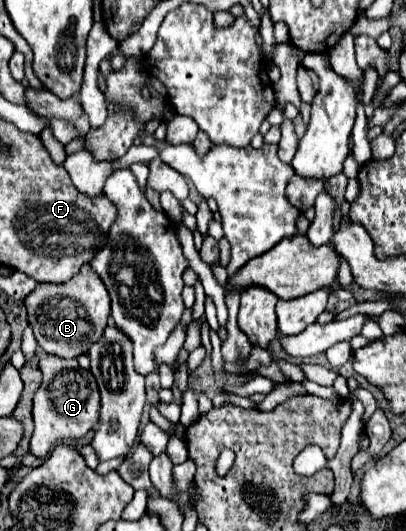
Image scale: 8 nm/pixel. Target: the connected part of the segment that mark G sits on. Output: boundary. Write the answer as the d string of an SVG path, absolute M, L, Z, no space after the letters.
M43 356L39 368L43 372L43 382L33 398L35 432L31 436L31 452L37 458L45 458L55 444L63 440L81 438L99 422L101 394L91 370L81 368L77 360Z

